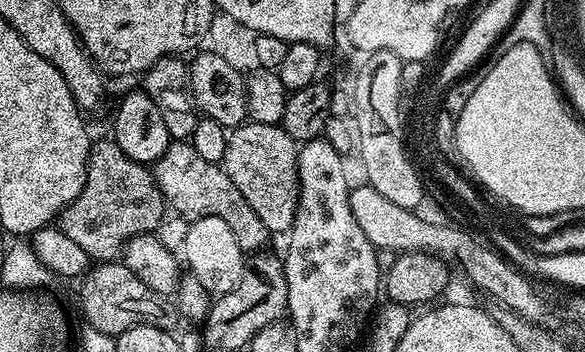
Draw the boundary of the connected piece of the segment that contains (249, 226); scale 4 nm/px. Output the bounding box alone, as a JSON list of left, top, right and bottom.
[151,142,269,254]

